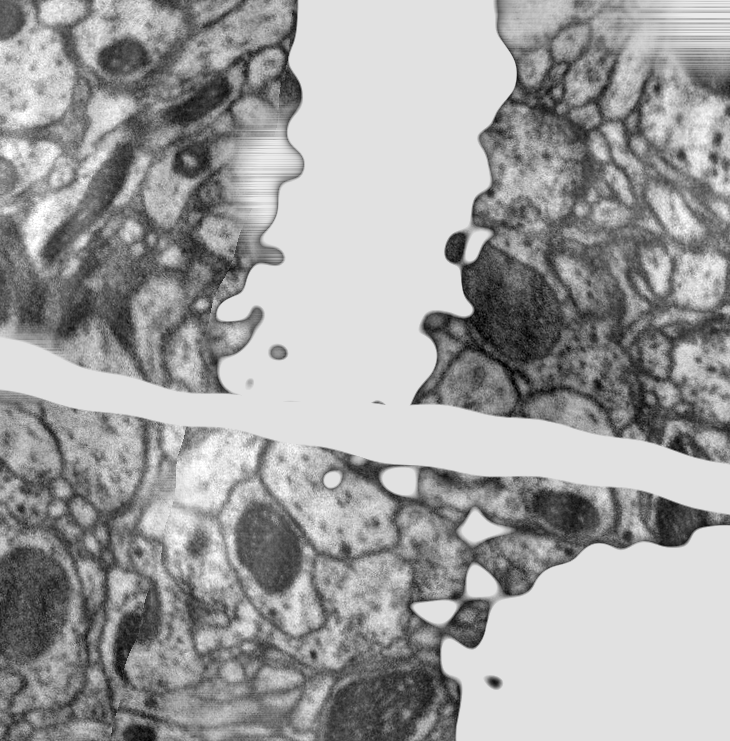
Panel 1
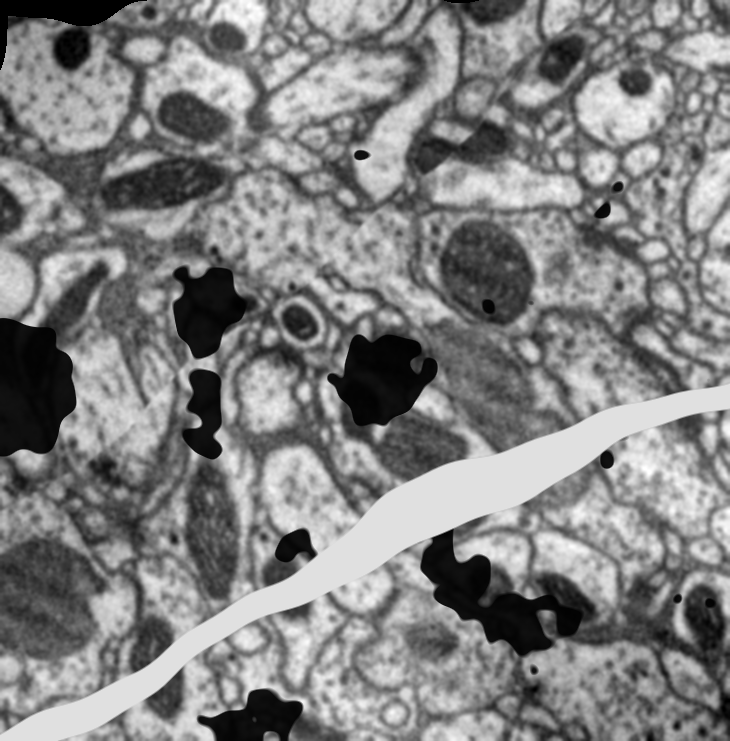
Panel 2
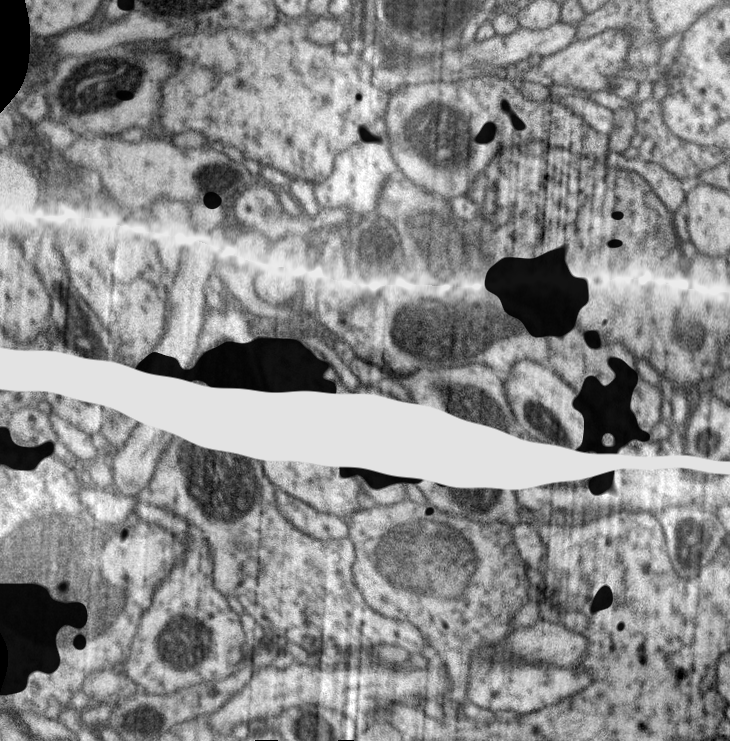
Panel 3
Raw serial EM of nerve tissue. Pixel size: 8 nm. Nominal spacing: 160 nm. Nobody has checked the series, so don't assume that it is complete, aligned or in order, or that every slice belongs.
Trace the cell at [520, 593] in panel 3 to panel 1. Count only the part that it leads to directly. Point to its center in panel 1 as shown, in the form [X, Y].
[454, 562]

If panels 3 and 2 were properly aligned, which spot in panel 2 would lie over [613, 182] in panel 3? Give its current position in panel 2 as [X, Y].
[654, 347]

